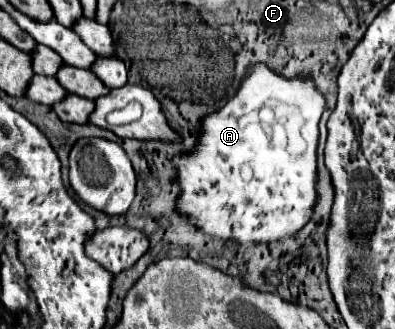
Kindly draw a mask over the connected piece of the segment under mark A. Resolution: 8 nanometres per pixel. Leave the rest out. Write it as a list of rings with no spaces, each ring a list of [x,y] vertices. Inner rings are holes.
[[[255,64],[251,66],[251,72],[249,76],[243,80],[241,88],[237,90],[237,94],[227,100],[227,104],[217,110],[215,114],[209,114],[201,128],[199,128],[199,146],[191,152],[191,154],[183,154],[181,158],[175,160],[177,164],[177,172],[179,172],[179,186],[181,186],[181,196],[179,196],[179,212],[183,212],[185,216],[191,218],[191,222],[207,232],[207,234],[213,234],[221,240],[231,240],[235,238],[237,242],[241,244],[257,244],[257,242],[277,242],[281,238],[291,238],[297,230],[303,228],[303,224],[307,224],[309,216],[311,216],[311,208],[315,204],[315,168],[317,168],[317,156],[315,156],[315,150],[317,150],[317,138],[319,138],[319,118],[321,118],[321,112],[325,110],[325,98],[323,94],[315,88],[315,84],[309,80],[309,78],[293,78],[293,80],[287,80],[283,76],[277,76],[273,70],[269,70],[267,66],[263,64]]]

